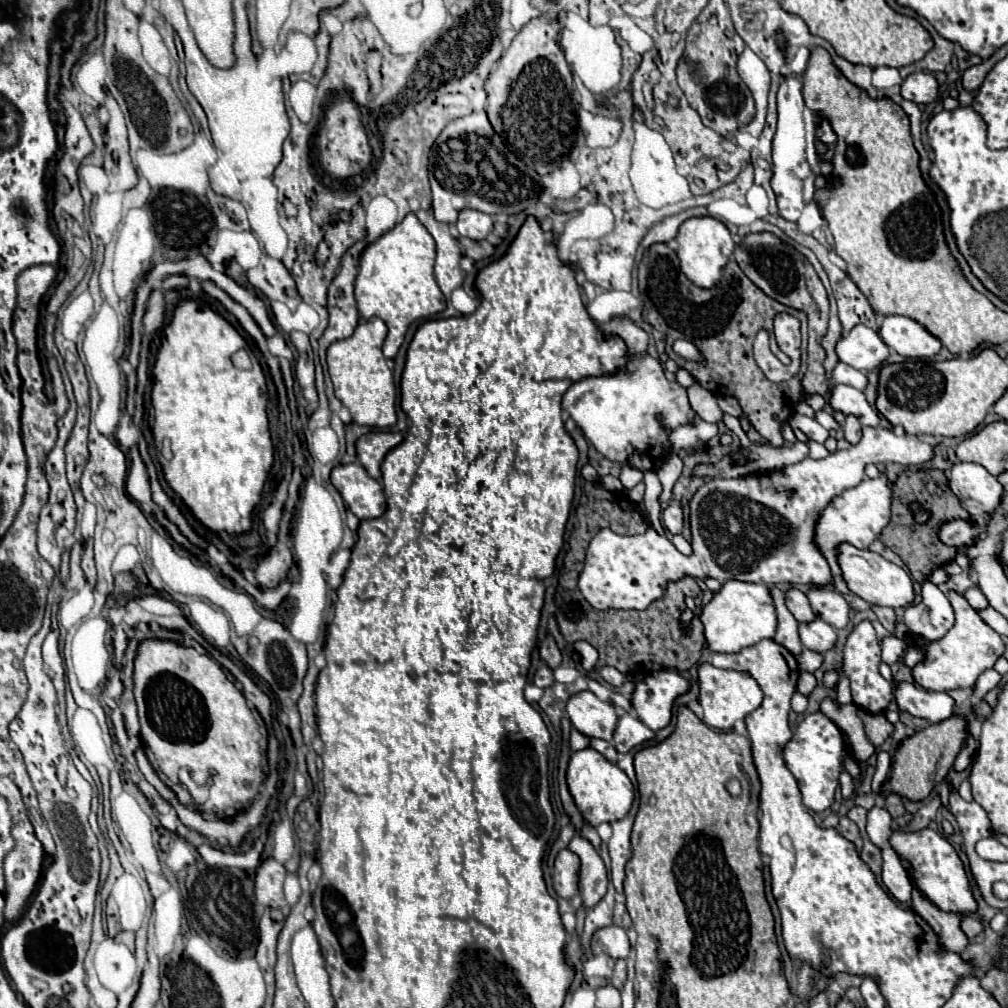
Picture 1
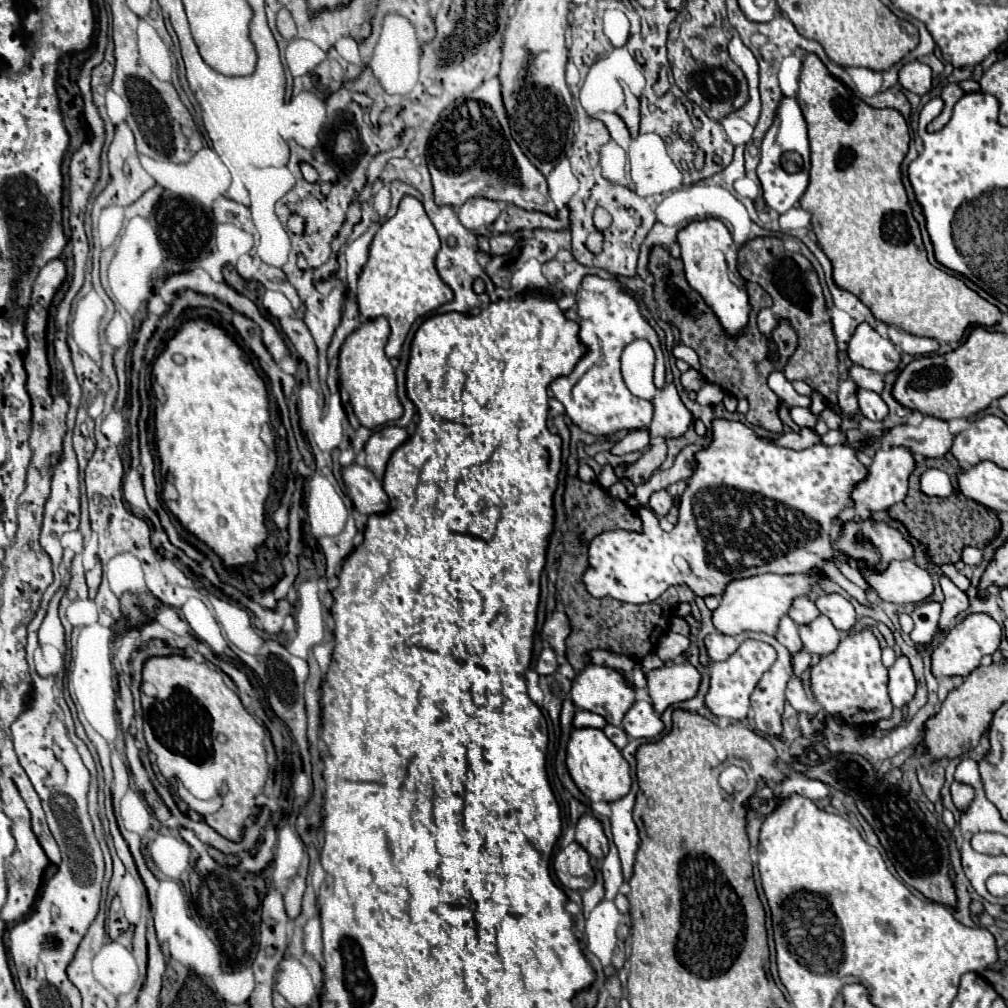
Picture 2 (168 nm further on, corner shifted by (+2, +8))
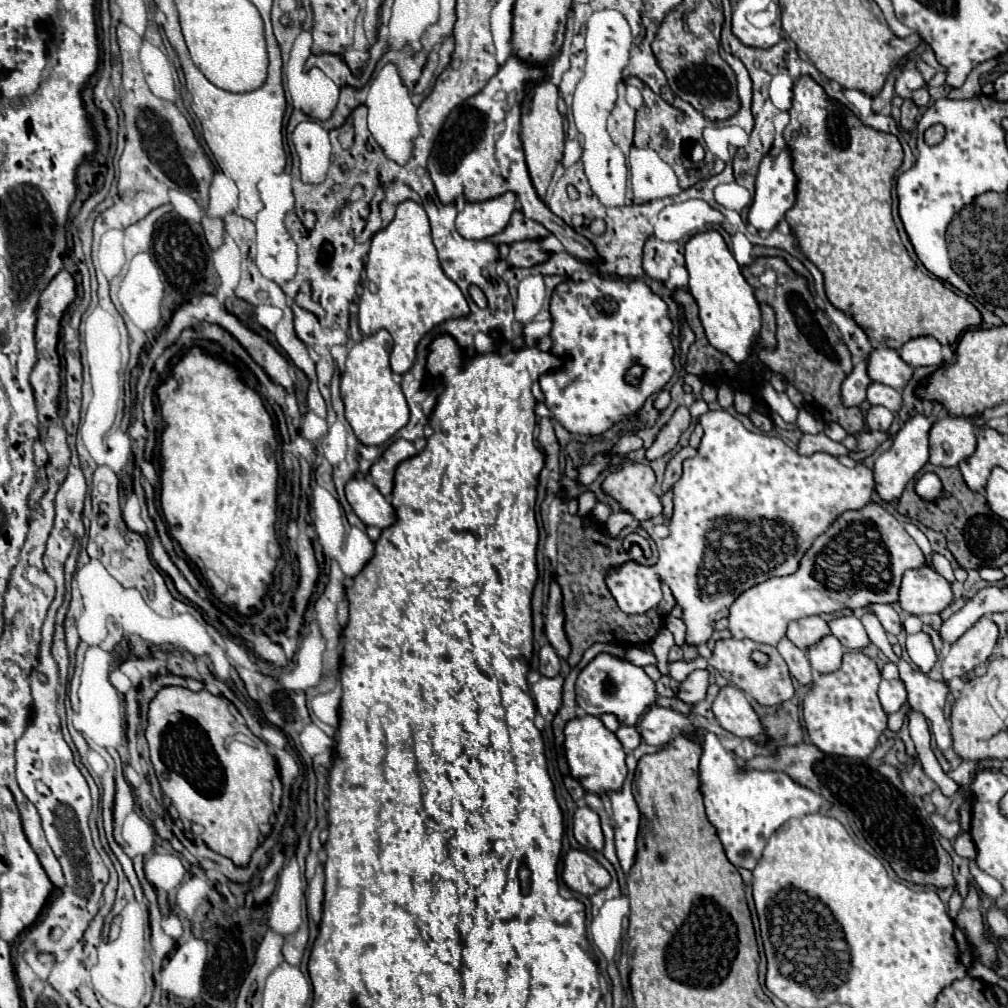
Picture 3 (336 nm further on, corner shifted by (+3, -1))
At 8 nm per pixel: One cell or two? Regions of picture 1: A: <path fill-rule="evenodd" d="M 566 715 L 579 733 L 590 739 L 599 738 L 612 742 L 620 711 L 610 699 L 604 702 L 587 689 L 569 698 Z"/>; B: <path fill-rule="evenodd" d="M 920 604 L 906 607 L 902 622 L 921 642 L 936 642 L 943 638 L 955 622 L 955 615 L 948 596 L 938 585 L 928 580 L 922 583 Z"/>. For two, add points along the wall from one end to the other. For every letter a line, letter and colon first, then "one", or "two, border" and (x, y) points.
A: one
B: one

